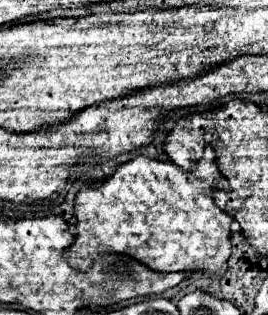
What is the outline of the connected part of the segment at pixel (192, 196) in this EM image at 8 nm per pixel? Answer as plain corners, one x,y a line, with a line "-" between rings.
212,146
204,148
204,156
192,170
180,170
168,160
152,160
136,156
116,168
116,172
96,184
86,184
74,198
76,236
64,250
64,258
74,270
86,272
90,262
100,252
128,254
152,270
180,272
180,270
206,270
212,274
224,274
226,260
230,258
230,222
232,216
220,210
212,200
214,188
228,188
228,180
218,172

